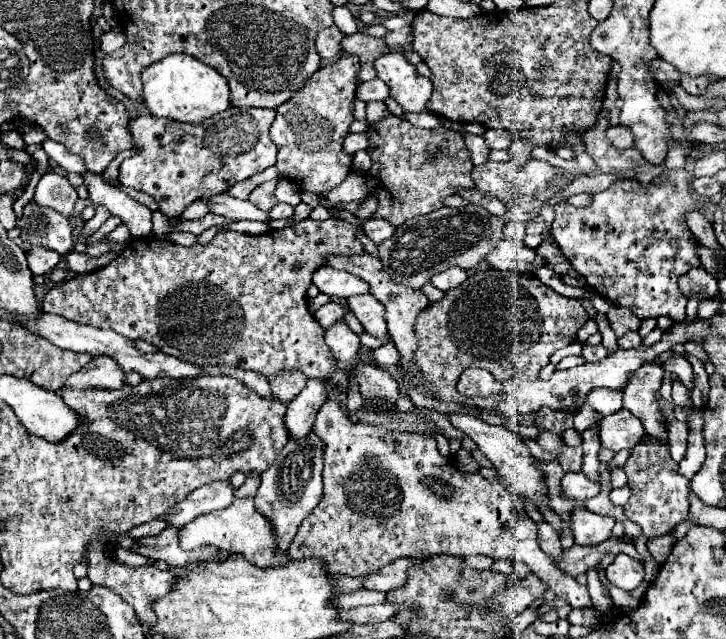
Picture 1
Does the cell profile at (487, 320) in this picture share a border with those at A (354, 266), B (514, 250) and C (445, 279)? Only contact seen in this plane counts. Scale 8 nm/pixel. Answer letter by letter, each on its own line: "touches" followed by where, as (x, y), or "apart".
A: touches (414, 355)
B: touches (505, 269)
C: touches (457, 285)

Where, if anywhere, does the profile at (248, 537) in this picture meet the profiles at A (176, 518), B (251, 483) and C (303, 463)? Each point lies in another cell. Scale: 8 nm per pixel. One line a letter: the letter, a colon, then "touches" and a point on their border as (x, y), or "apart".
A: touches (208, 513)
B: touches (244, 497)
C: touches (271, 526)

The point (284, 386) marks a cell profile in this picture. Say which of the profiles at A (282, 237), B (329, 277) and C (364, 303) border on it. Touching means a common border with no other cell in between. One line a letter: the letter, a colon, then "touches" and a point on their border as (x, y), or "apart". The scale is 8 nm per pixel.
A: touches (290, 370)
B: apart
C: apart

